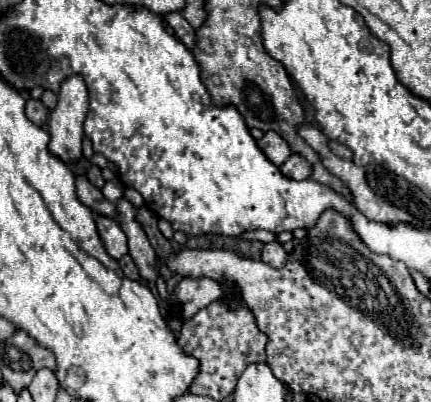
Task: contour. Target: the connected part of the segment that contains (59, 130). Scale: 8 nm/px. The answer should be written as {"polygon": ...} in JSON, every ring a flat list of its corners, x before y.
{"polygon":[[81,75,67,77,59,87,57,107,49,117,49,151,63,161,77,161,81,157,83,121,89,109,87,85]]}

